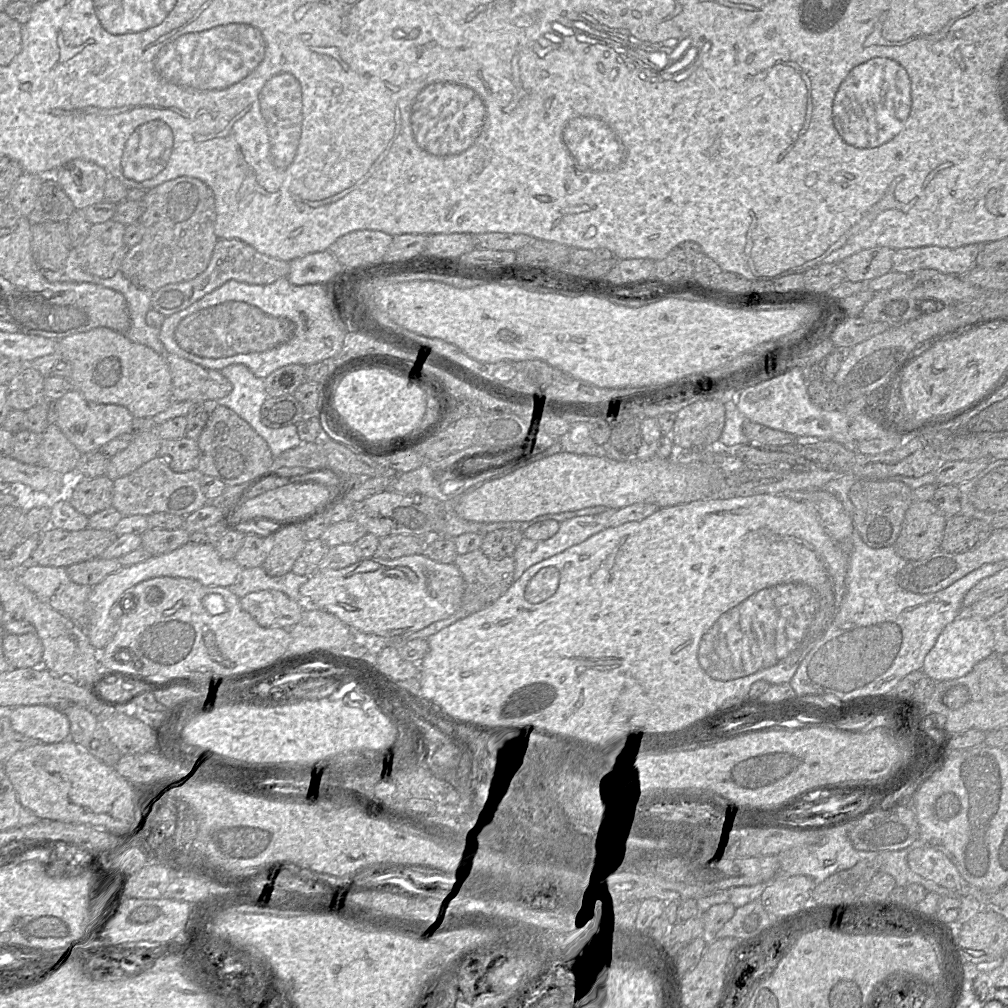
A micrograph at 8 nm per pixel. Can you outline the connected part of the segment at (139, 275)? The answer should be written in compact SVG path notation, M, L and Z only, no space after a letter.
M180 176L147 190L141 201L143 213L138 221L143 227L143 237L138 244L128 249L122 261L120 270L124 276L135 286L154 292L165 285L189 281L201 274L207 268L218 241L212 189L198 178Z

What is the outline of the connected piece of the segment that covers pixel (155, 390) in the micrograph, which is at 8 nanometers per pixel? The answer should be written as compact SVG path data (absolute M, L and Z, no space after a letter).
M100 327L68 336L58 341L57 353L70 362L71 374L68 381L71 389L79 391L90 402L121 405L127 408L135 418L153 418L173 402L172 378L165 355L132 342L125 334L118 331Z

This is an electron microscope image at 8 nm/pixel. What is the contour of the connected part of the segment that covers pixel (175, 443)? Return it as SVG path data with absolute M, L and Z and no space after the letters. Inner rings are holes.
M189 438L161 440L159 457L169 456L169 467L175 472L186 472L197 469L198 465L197 440Z

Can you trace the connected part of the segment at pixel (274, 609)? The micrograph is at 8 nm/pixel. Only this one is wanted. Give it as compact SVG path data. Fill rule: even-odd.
M262 590L240 599L243 610L262 627L289 629L297 624L304 611L304 602L297 602L276 590Z

